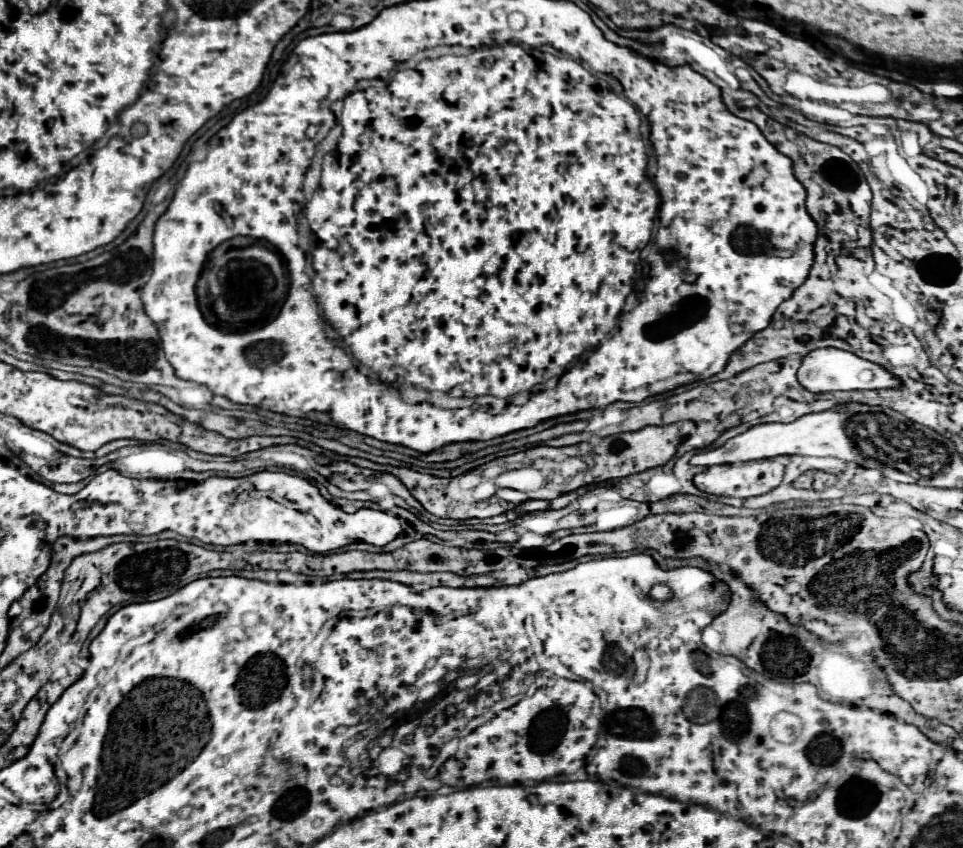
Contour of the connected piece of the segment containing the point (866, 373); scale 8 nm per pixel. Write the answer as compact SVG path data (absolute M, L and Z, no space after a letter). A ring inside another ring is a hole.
M814 349L810 351L800 369L798 369L798 381L802 387L806 387L812 393L826 393L826 391L850 391L850 389L884 389L884 387L898 387L898 379L894 379L890 373L886 373L880 365L870 363L866 359L860 359L852 351L844 349Z

